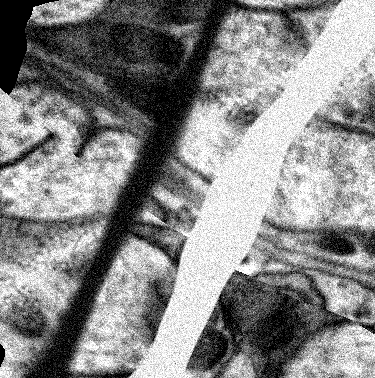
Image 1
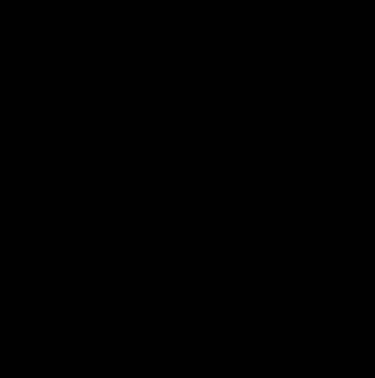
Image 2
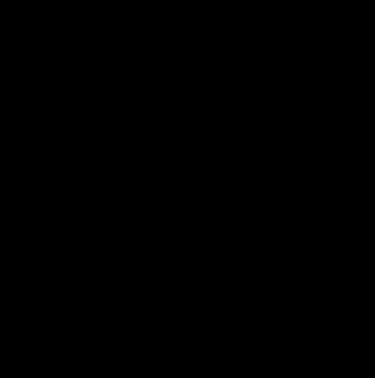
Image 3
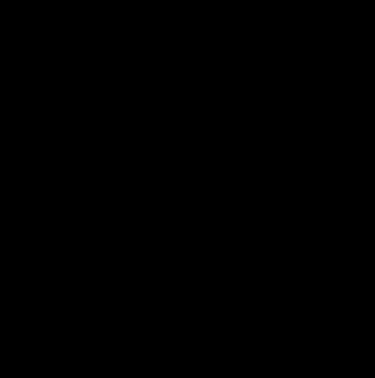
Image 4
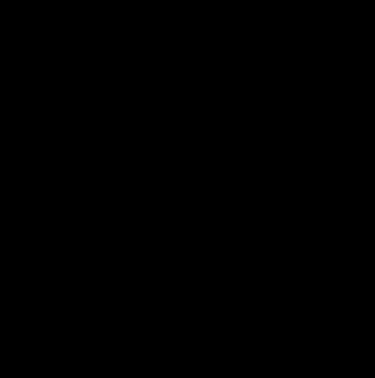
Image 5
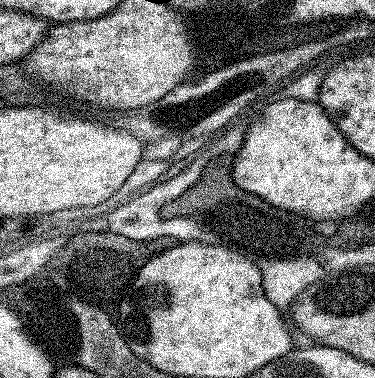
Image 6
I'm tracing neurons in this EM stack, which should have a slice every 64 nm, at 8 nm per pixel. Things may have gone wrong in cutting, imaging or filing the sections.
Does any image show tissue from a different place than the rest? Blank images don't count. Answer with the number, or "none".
none

